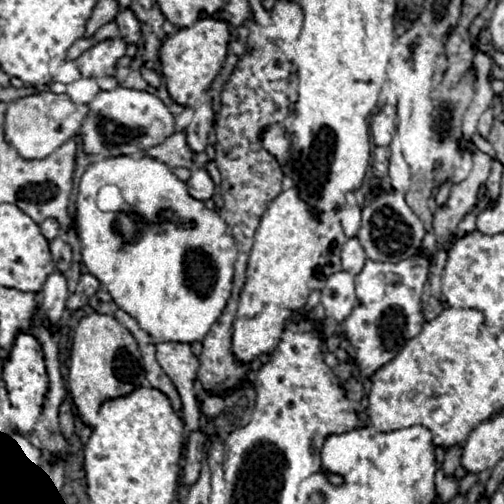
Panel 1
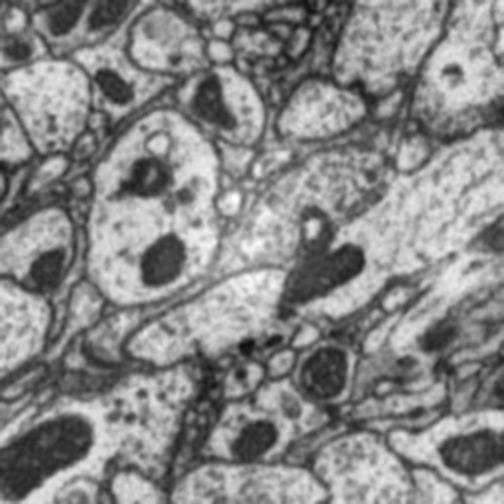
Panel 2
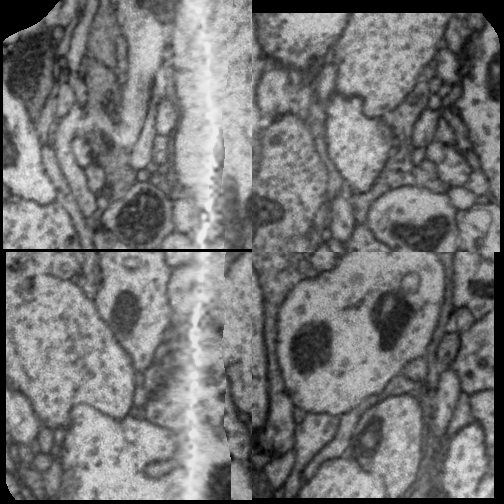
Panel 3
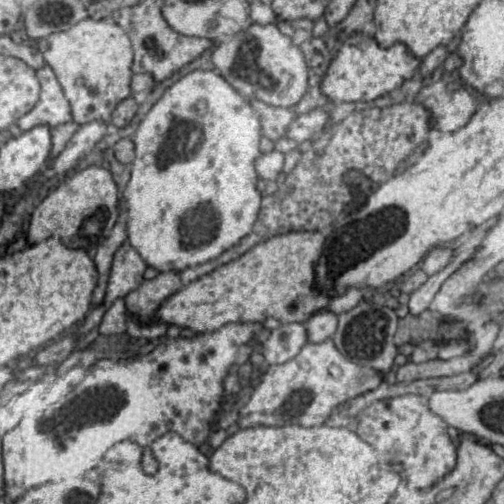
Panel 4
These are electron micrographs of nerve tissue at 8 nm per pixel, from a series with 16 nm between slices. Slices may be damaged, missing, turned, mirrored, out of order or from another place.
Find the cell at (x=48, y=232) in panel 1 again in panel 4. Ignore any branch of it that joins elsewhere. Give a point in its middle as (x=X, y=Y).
(x=140, y=83)

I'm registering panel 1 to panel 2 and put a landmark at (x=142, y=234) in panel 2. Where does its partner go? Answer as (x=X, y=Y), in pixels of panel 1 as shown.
(x=164, y=272)

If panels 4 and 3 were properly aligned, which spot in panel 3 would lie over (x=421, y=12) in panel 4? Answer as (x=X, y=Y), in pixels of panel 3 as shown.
(x=374, y=63)

